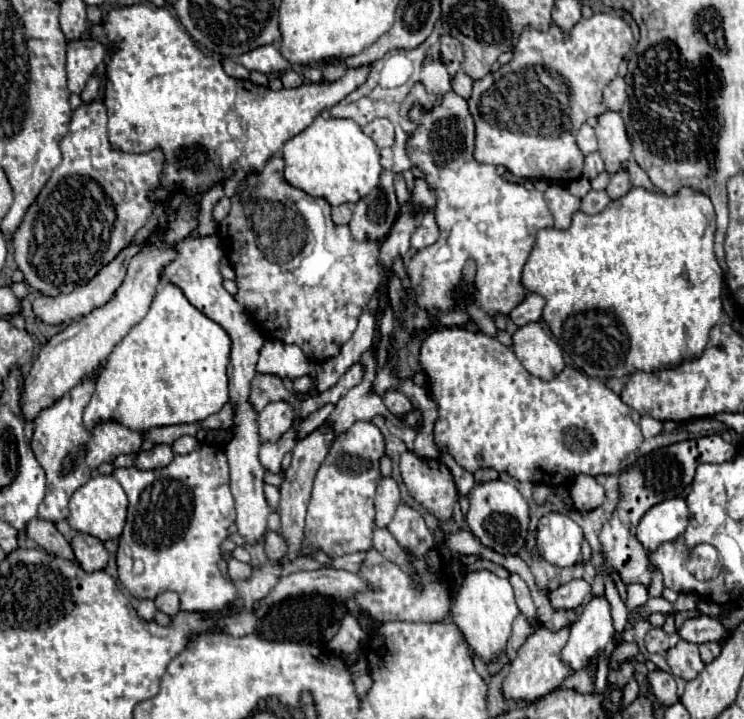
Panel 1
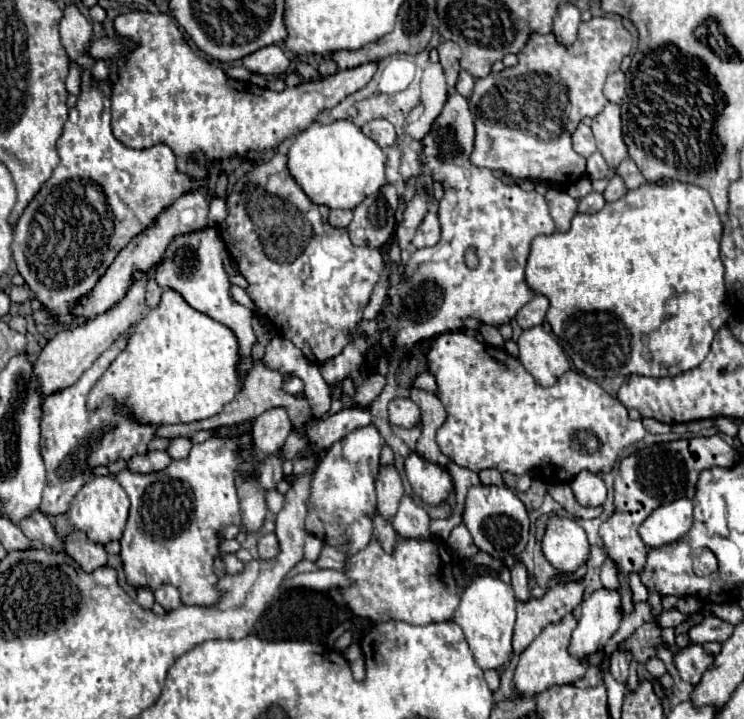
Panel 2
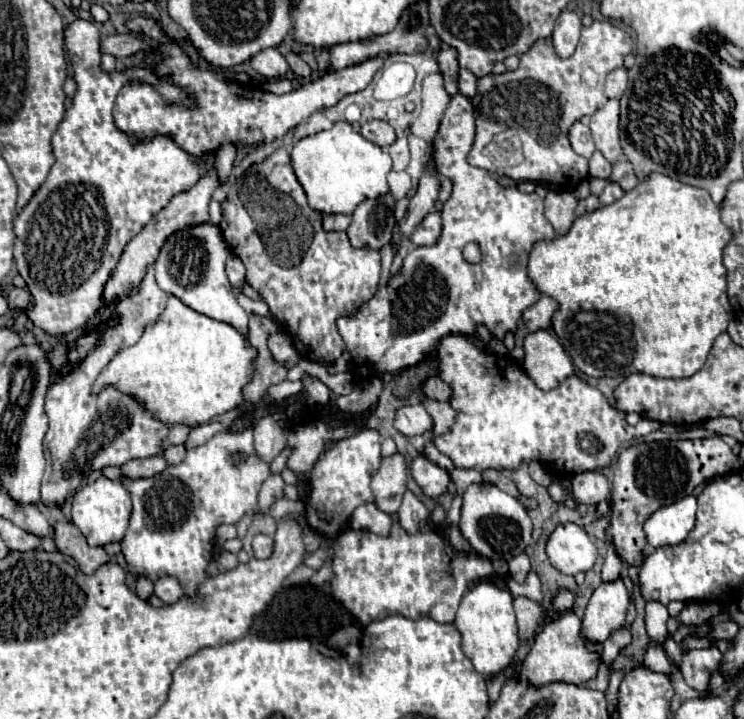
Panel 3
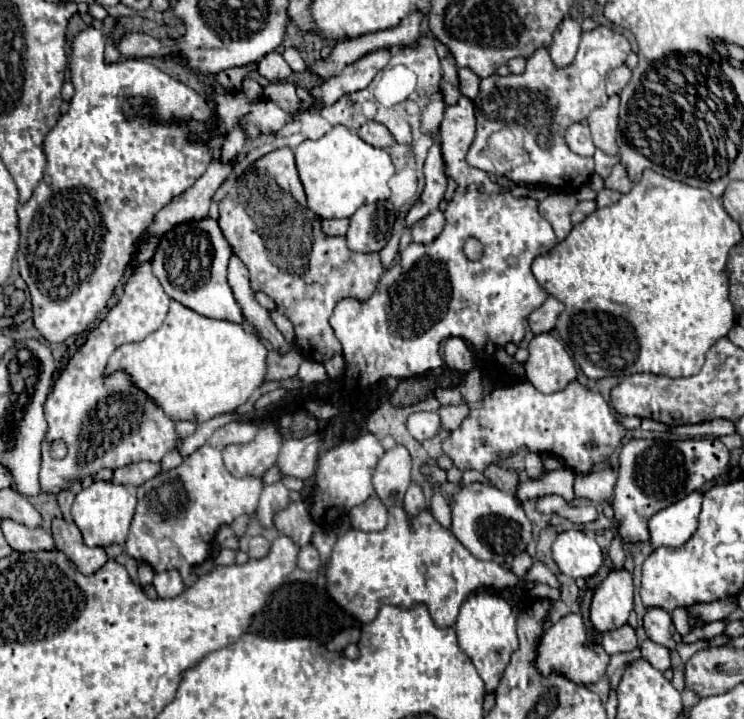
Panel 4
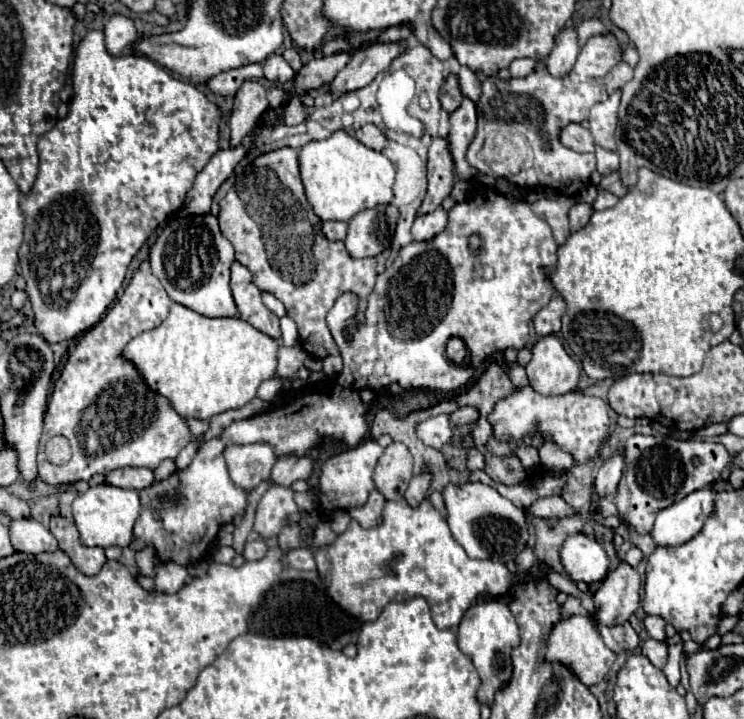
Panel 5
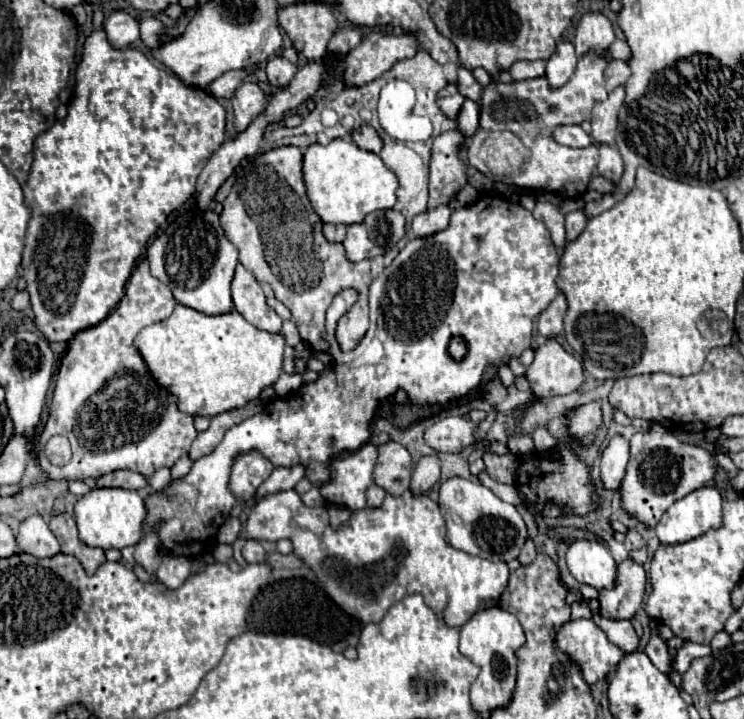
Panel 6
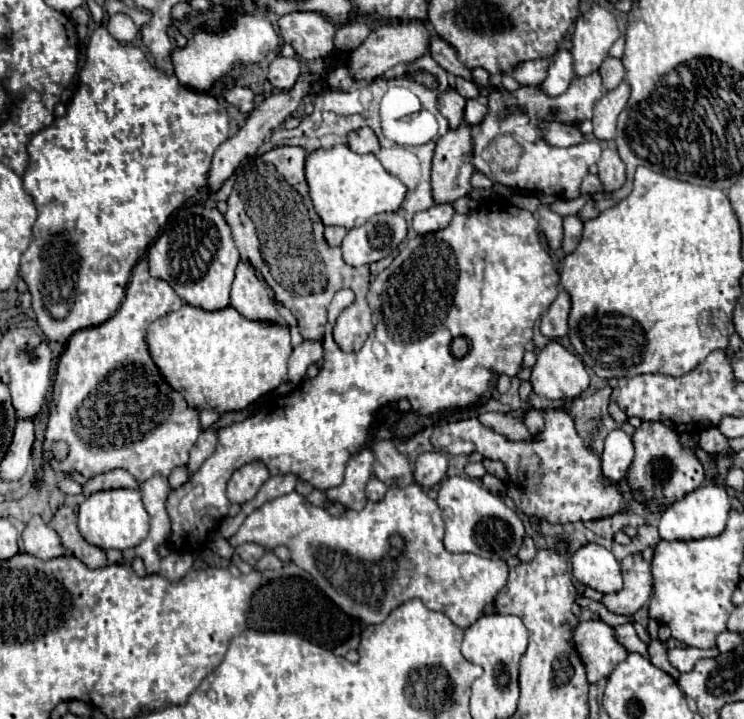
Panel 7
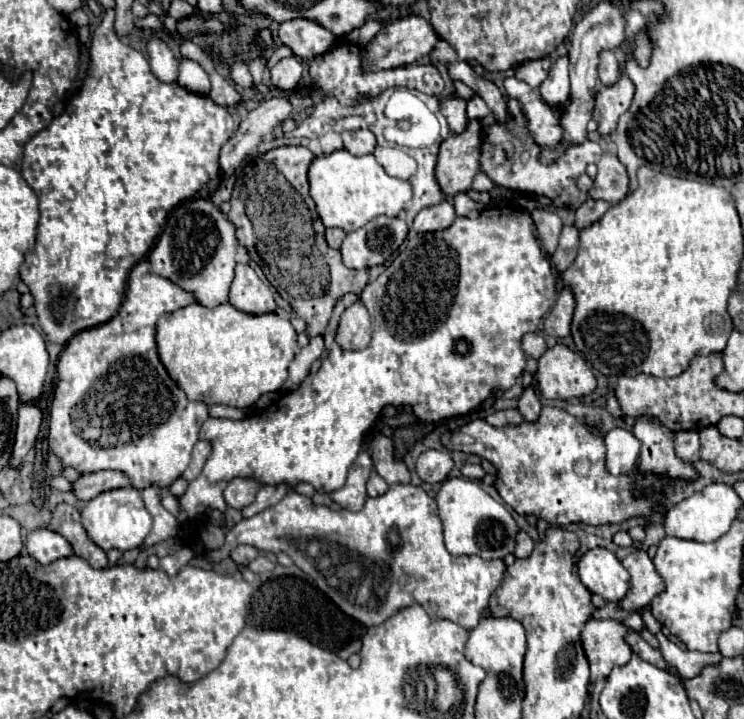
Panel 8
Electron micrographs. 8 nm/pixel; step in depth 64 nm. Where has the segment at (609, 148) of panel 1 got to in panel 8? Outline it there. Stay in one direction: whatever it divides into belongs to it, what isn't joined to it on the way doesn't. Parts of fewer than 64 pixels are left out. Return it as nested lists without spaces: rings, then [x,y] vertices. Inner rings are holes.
[[[620,62],[618,82],[612,86],[602,86],[596,94],[594,120],[598,122],[600,134],[614,132],[620,114],[624,114],[630,108],[634,92],[636,92],[636,86],[632,84],[632,80],[628,80],[628,74],[624,72],[624,62]]]

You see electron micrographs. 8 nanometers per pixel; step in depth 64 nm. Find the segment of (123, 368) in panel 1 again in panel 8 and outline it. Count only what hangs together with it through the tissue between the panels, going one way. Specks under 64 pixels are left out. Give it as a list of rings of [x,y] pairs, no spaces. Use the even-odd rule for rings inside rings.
[[[192,302],[172,314],[164,314],[158,320],[158,354],[168,368],[172,380],[180,384],[188,400],[202,400],[208,406],[224,404],[234,408],[252,406],[262,394],[276,392],[288,378],[288,366],[298,354],[298,336],[294,326],[276,312],[248,314],[232,304],[224,302],[214,308],[206,308],[200,302]]]

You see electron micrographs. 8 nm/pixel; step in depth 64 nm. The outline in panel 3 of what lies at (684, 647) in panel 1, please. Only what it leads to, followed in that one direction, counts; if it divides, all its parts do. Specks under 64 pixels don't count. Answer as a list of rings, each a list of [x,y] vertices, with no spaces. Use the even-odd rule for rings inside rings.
[[[706,648],[706,650],[690,650],[682,658],[682,676],[684,682],[698,690],[700,694],[710,692],[710,678],[712,672],[722,670],[724,654],[718,648]]]

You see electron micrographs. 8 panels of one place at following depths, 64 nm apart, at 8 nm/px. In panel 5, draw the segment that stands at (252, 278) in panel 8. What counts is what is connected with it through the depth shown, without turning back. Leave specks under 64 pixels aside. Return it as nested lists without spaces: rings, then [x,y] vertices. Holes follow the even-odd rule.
[[[234,262],[232,266],[230,286],[240,318],[258,328],[260,332],[272,338],[280,338],[280,318],[264,306],[262,290],[256,288],[252,274],[240,262]]]

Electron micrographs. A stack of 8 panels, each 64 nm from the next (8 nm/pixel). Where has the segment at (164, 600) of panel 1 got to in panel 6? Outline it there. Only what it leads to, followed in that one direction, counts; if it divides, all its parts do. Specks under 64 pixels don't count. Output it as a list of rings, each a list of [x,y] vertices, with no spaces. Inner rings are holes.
[[[164,554],[162,564],[156,572],[156,578],[166,584],[168,588],[178,588],[190,574],[190,558],[186,556],[172,556]]]

